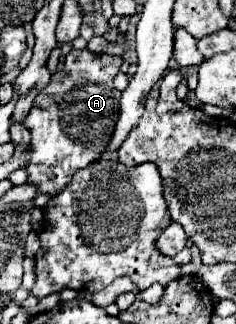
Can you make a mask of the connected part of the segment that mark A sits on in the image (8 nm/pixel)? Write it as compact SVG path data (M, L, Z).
M70 50L64 60L64 70L54 72L50 84L36 96L22 124L32 132L32 158L26 172L28 184L34 184L38 192L56 196L70 184L76 170L100 160L114 134L114 120L118 120L120 90L114 88L114 76L120 64L120 56Z

